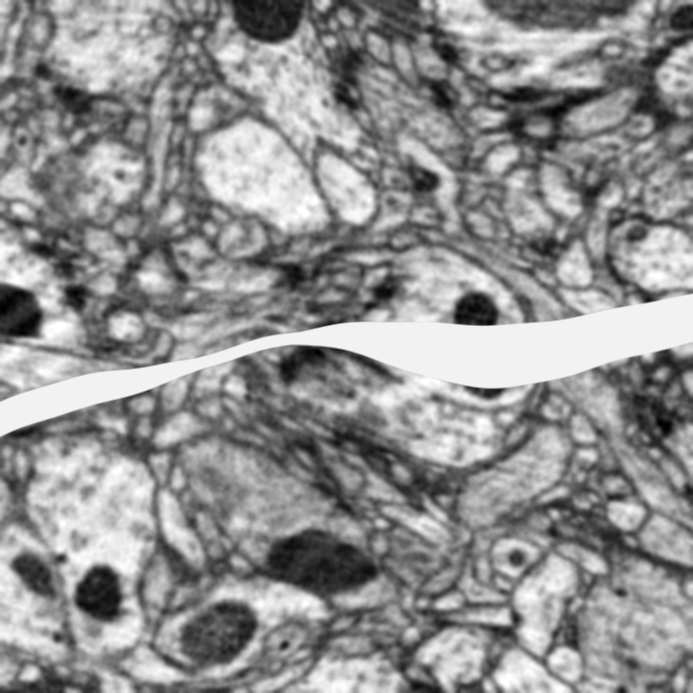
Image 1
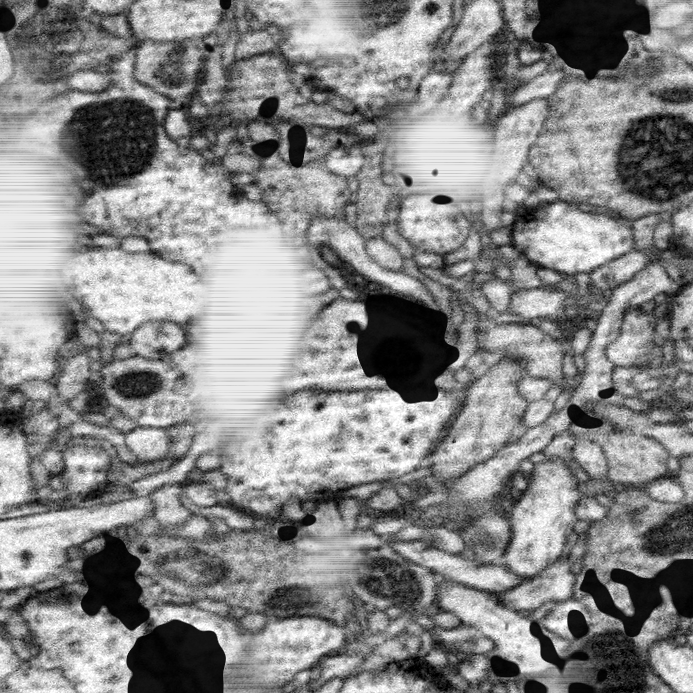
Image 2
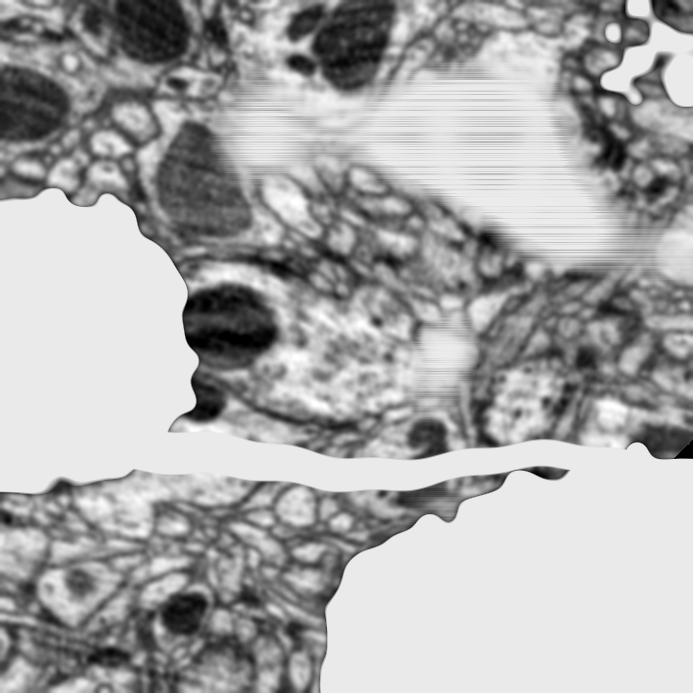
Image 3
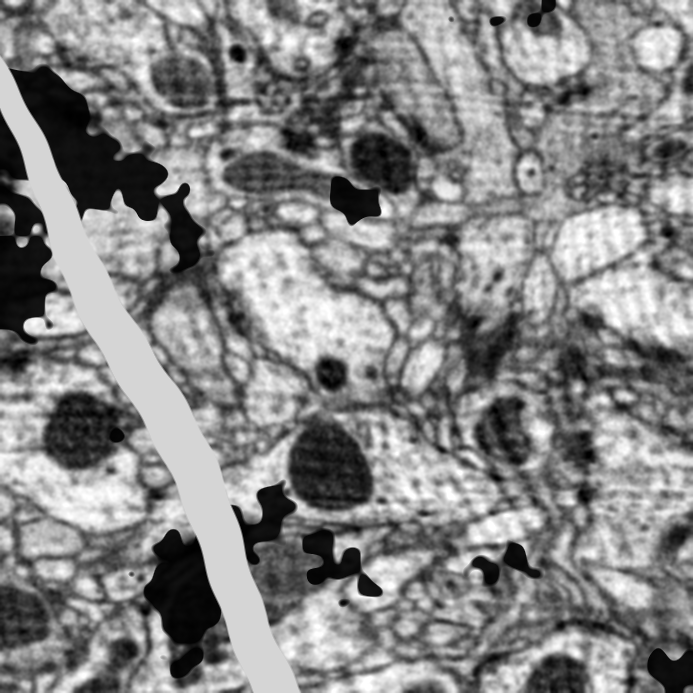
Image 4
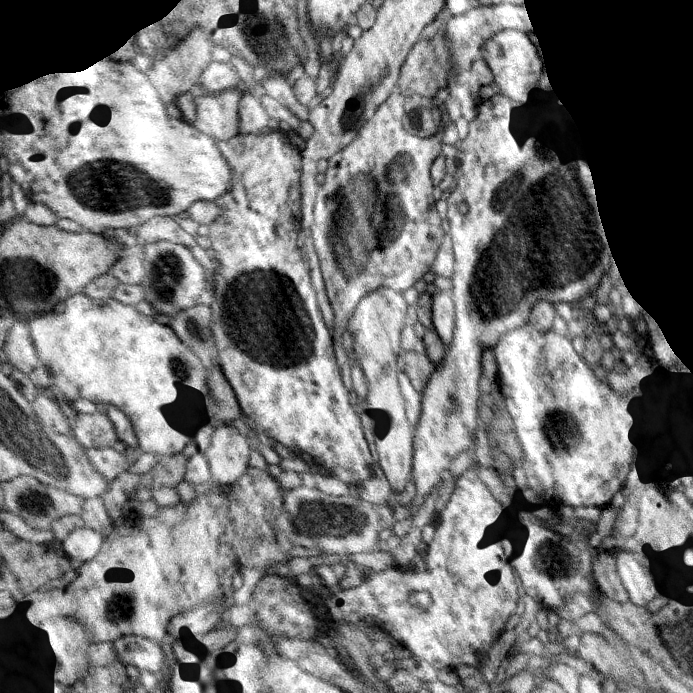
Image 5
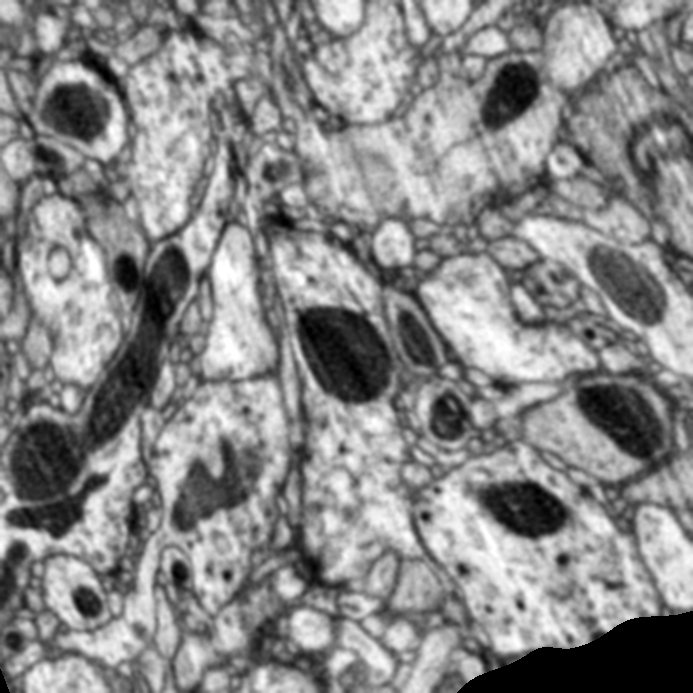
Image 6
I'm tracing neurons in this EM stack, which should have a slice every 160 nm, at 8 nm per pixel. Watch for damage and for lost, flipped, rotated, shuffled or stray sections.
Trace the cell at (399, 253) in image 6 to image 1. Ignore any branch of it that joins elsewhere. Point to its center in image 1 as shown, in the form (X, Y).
(353, 195)

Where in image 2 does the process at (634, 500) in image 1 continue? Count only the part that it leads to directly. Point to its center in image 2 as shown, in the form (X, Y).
(589, 455)

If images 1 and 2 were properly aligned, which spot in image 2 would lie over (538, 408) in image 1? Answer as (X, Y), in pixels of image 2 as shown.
(462, 379)

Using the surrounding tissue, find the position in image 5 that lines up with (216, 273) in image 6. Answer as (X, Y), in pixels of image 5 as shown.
(402, 411)

